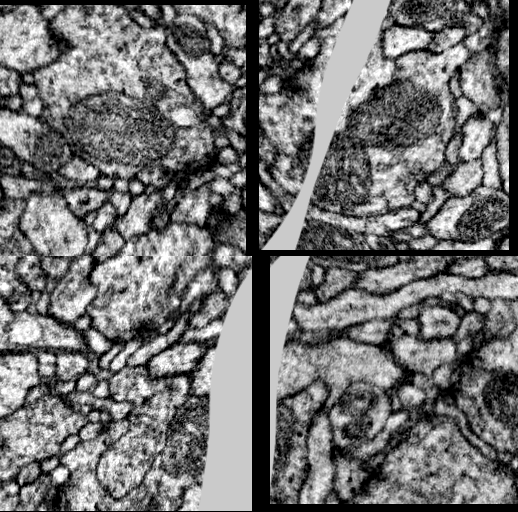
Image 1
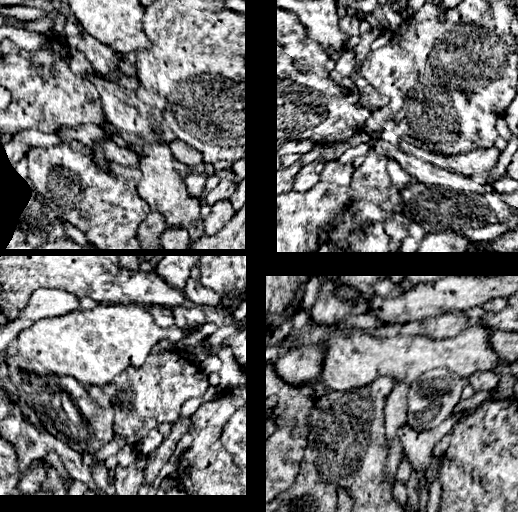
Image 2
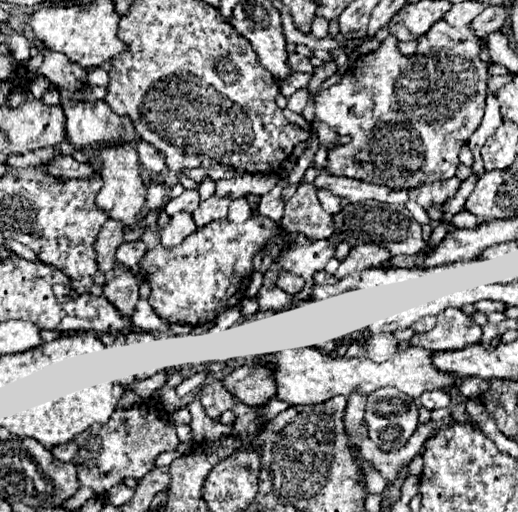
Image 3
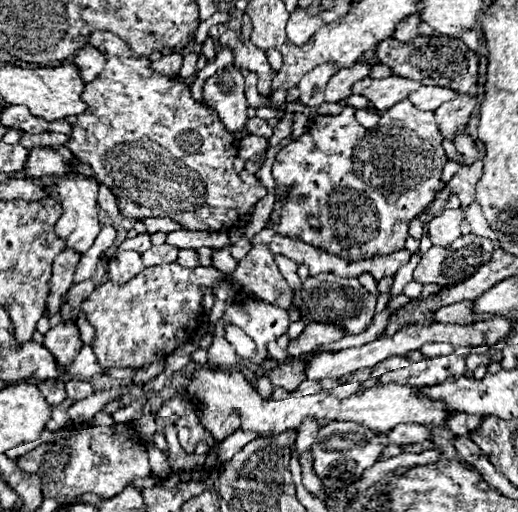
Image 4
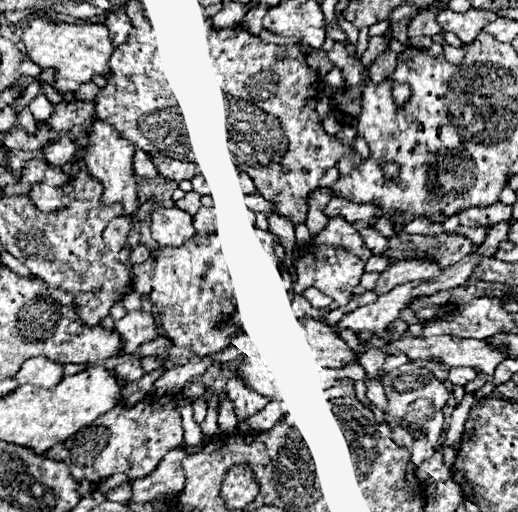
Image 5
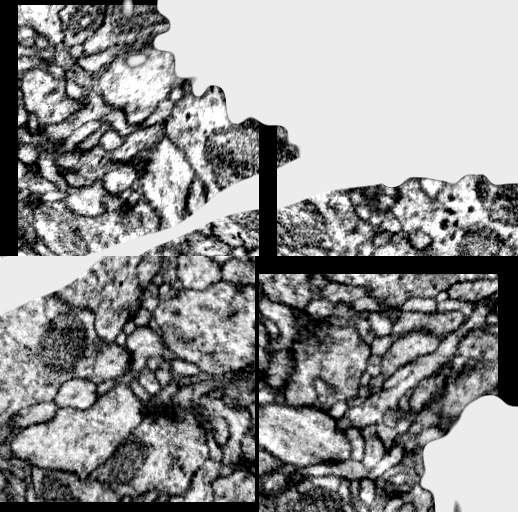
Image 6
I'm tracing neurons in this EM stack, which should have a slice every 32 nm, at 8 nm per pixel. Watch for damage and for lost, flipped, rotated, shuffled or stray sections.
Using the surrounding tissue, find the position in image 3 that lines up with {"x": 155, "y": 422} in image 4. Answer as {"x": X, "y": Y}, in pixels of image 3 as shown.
{"x": 181, "y": 401}

